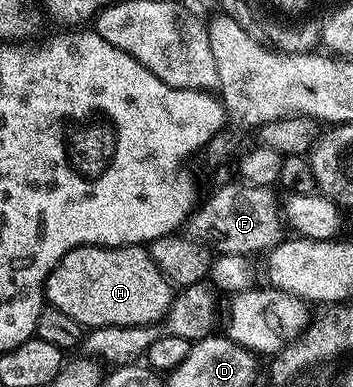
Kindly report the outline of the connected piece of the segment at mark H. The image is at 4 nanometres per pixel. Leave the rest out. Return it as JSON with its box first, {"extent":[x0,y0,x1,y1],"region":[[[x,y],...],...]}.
{"extent":[42,245,174,330],"region":[[[79,245],[52,268],[44,280],[42,293],[47,304],[58,307],[58,311],[70,315],[70,319],[89,330],[155,325],[163,322],[168,308],[174,304],[174,286],[162,275],[162,271],[158,271],[144,245],[120,245],[116,249],[107,249],[101,245]]]}

